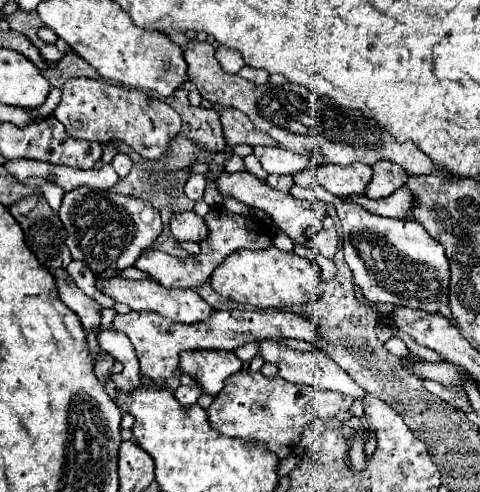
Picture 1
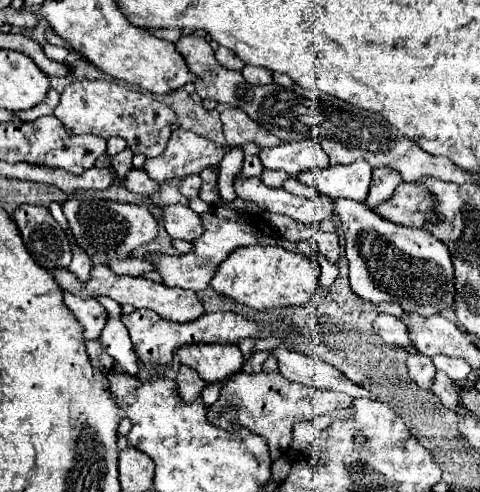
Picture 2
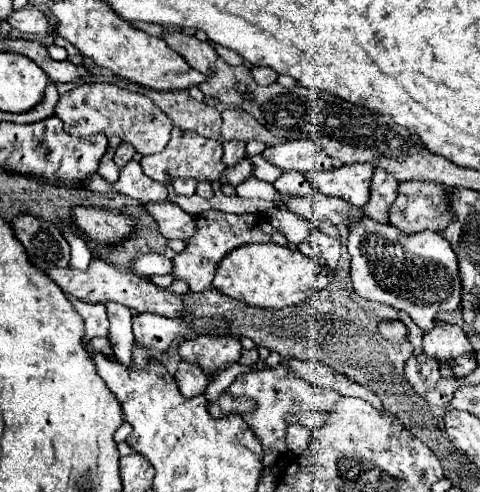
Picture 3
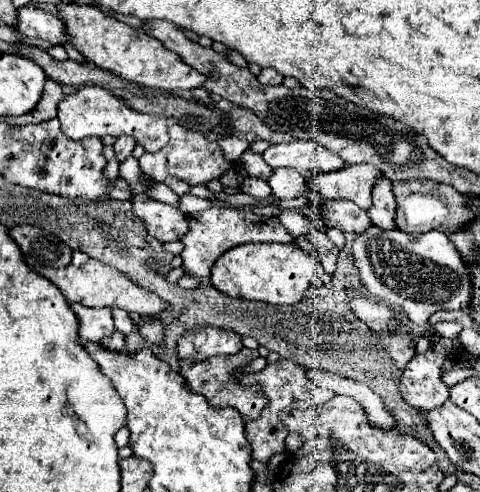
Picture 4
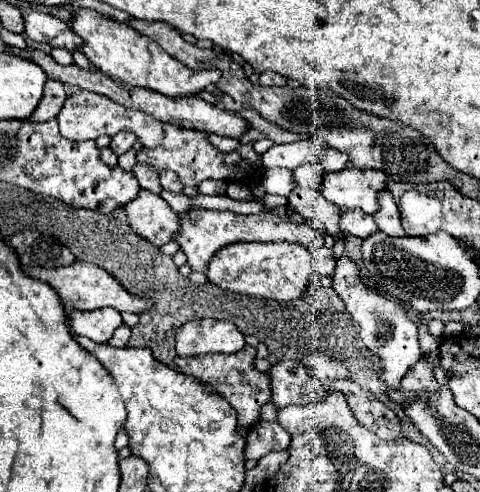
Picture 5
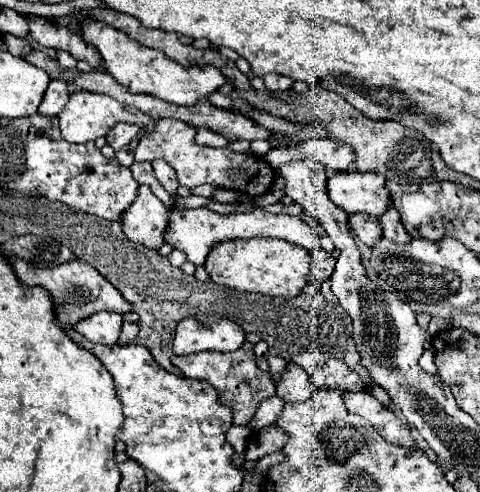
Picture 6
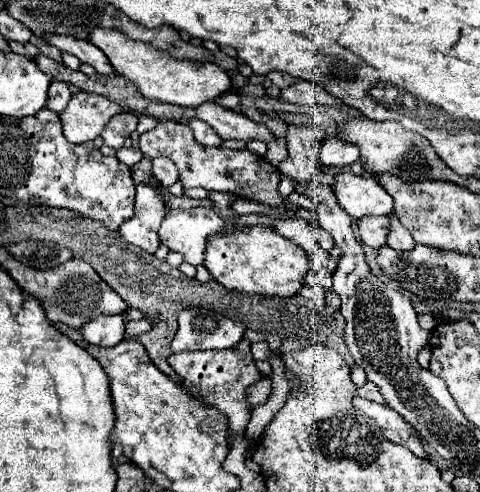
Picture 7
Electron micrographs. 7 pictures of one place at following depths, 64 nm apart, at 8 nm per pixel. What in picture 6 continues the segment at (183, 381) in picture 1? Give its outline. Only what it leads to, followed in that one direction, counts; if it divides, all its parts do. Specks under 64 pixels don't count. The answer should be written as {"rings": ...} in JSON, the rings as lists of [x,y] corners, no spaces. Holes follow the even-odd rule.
{"rings":[[[244,342],[244,346],[236,352],[200,352],[200,354],[188,354],[188,356],[172,356],[172,364],[186,376],[186,378],[200,378],[200,380],[208,380],[226,400],[226,404],[230,404],[230,408],[234,410],[234,424],[248,424],[260,402],[274,396],[276,388],[274,388],[274,380],[270,376],[270,372],[262,372],[256,366],[256,356],[254,356],[254,346],[250,342]]]}

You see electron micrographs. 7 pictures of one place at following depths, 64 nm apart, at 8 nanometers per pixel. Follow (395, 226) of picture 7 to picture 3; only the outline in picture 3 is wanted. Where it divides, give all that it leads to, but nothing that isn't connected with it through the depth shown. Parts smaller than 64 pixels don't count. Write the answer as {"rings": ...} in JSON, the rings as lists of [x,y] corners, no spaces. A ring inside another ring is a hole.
{"rings":[[[380,168],[374,170],[372,176],[372,188],[370,188],[370,200],[364,206],[366,216],[378,220],[378,222],[388,222],[388,208],[394,202],[398,182],[390,172],[384,172]]]}

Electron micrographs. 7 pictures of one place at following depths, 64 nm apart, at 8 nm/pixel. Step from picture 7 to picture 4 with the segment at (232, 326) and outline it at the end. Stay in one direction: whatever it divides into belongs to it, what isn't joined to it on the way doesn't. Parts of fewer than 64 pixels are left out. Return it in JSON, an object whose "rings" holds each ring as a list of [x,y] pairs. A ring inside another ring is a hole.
{"rings":[[[194,328],[178,340],[178,356],[190,360],[208,360],[212,356],[232,356],[242,350],[242,338],[220,328]]]}

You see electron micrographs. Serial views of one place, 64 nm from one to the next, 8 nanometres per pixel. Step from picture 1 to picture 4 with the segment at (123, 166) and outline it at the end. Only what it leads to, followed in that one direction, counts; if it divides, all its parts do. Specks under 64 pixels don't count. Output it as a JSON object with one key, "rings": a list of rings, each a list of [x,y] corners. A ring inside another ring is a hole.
{"rings":[[[120,136],[114,144],[114,152],[116,152],[116,160],[118,162],[124,162],[124,158],[132,156],[132,150],[134,150],[136,142],[130,138],[130,136]]]}

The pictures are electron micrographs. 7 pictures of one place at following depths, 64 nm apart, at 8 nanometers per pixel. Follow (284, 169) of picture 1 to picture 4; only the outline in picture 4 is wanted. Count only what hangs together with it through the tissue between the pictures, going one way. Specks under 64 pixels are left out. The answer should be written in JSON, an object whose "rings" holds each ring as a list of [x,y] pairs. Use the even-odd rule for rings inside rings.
{"rings":[[[294,140],[288,144],[272,144],[262,158],[272,168],[294,168],[300,174],[308,172],[312,168],[318,168],[322,172],[332,172],[344,166],[344,162],[328,152],[326,148],[320,148],[314,140]]]}

